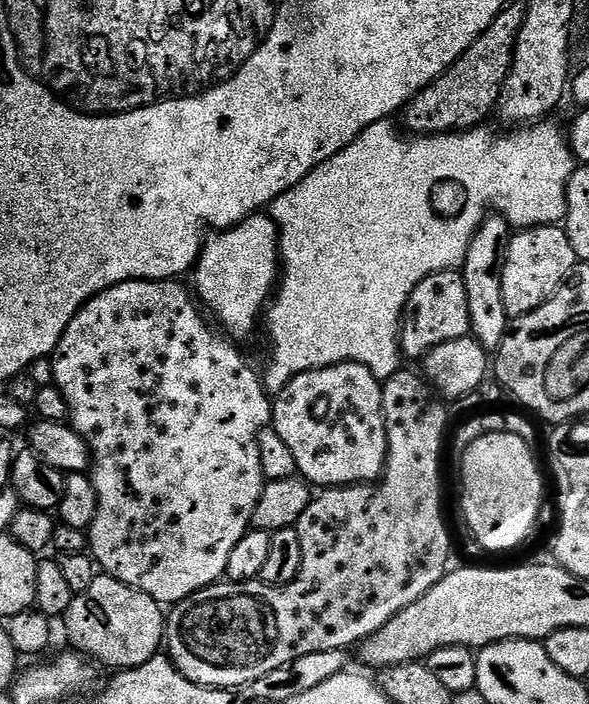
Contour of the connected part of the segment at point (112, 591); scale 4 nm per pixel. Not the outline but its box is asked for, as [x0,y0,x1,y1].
[62,574,166,670]

